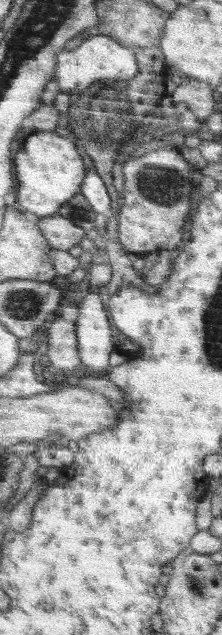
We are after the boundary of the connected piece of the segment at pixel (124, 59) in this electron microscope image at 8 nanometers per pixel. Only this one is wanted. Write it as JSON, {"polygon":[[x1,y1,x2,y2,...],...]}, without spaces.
{"polygon":[[99,34,86,40,75,50,65,50,59,56,58,80,65,93,81,92,95,82,128,82,140,74,140,63,129,43]]}

